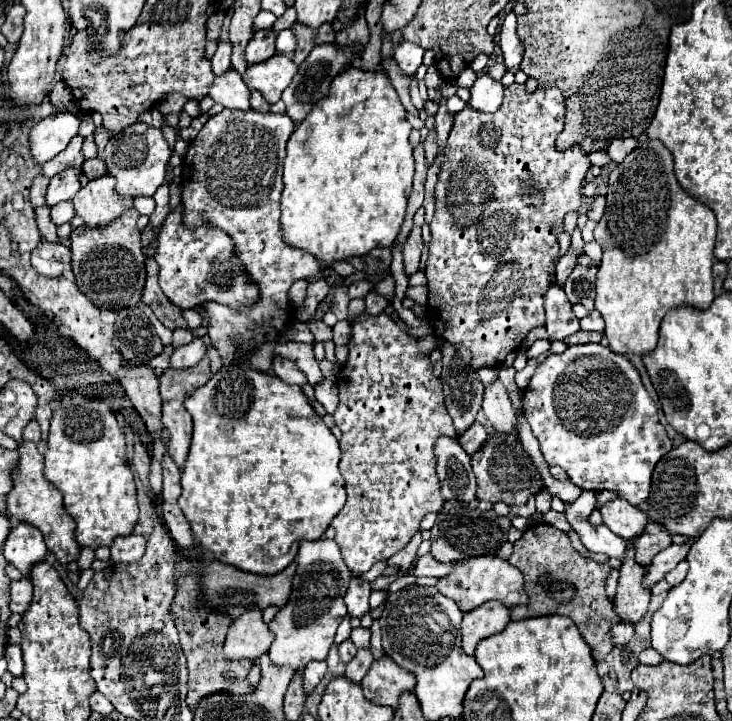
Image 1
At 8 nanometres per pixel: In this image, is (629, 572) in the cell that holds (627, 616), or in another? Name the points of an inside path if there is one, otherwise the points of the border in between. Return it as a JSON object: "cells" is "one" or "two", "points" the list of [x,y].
{"cells":"one","points":[[625,614]]}

